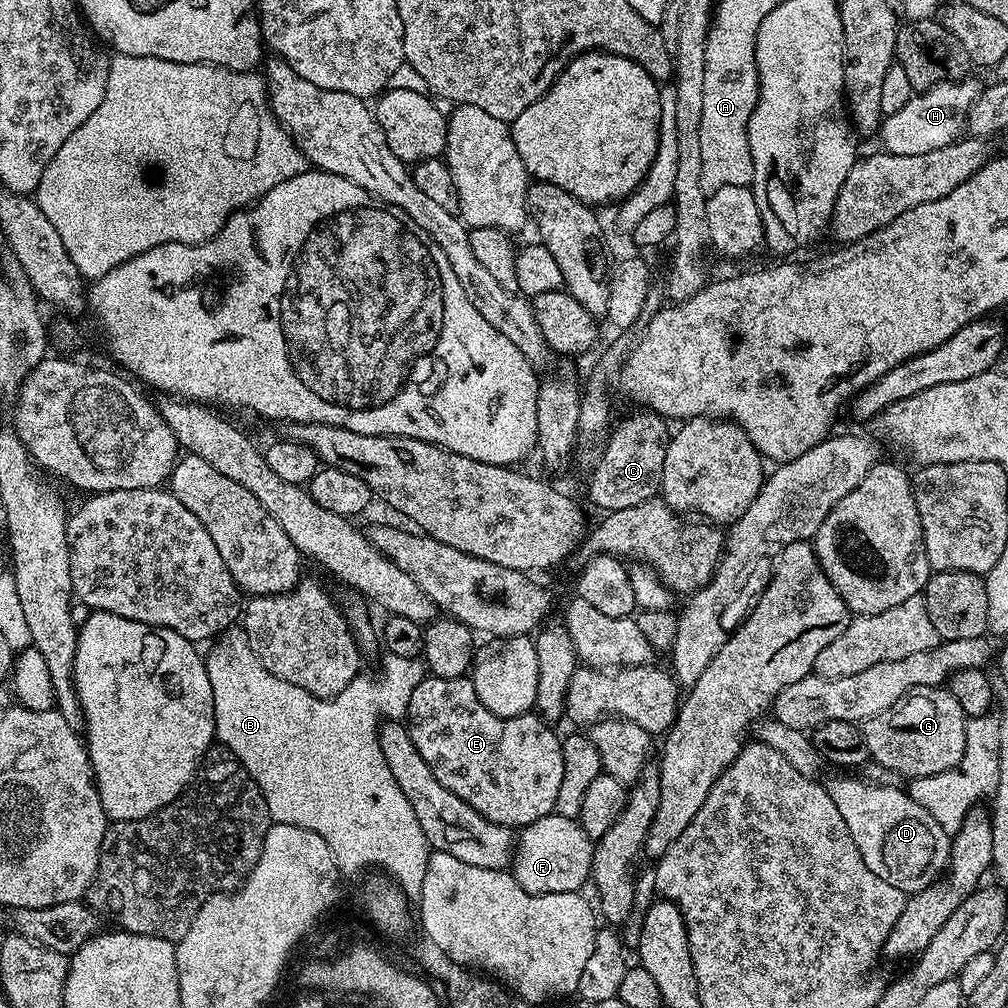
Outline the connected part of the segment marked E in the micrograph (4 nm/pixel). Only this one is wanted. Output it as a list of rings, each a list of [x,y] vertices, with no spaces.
[[[428,674],[425,675],[422,682],[418,682],[418,686],[414,686],[414,690],[410,694],[406,727],[414,746],[418,746],[418,754],[422,754],[426,766],[430,766],[430,770],[434,770],[434,778],[438,778],[438,782],[442,782],[442,786],[446,786],[446,790],[458,794],[458,798],[462,798],[462,802],[474,806],[474,810],[478,810],[478,814],[482,814],[490,822],[505,824],[507,828],[519,830],[530,822],[538,822],[538,818],[553,815],[558,798],[558,789],[562,782],[562,740],[559,735],[556,737],[554,730],[556,728],[547,720],[541,719],[539,715],[527,712],[514,718],[498,718],[498,714],[490,714],[490,710],[486,710],[486,706],[482,706],[482,702],[478,702],[478,694],[474,694],[471,679],[462,676],[438,678]]]

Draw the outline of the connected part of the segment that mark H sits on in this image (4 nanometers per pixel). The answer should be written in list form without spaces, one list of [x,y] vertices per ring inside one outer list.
[[[965,78],[959,82],[935,84],[924,92],[916,92],[898,110],[898,114],[890,114],[880,121],[878,140],[881,140],[883,151],[890,154],[926,154],[926,150],[941,148],[961,139],[968,123],[968,111],[975,106],[980,97],[982,84],[973,78]]]

